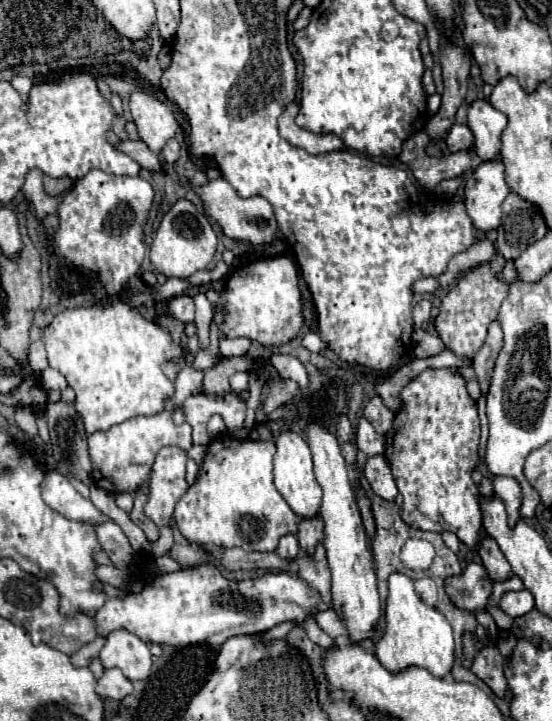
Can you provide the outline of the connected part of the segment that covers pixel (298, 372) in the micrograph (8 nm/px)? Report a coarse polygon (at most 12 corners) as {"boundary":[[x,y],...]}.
{"boundary":[[272,355],[270,362],[282,379],[295,381],[304,393],[309,379],[295,357]]}

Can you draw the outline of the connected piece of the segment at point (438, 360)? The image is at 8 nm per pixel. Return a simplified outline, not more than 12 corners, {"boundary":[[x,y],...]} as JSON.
{"boundary":[[445,353],[415,359],[377,387],[383,403],[399,413],[399,393],[425,369],[445,367]]}

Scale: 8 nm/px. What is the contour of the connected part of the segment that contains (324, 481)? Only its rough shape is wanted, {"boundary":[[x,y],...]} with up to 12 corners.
{"boundary":[[309,423],[335,613],[351,641],[381,615],[373,553],[335,435]]}

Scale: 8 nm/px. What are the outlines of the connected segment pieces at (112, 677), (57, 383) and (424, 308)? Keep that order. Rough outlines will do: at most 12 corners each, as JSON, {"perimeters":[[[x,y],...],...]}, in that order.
{"perimeters":[[[105,669],[95,691],[121,701],[133,685],[119,669]],[[51,367],[43,371],[41,383],[53,385],[63,391],[67,385],[57,369]],[[419,301],[413,309],[413,321],[427,331],[431,323],[431,303]]]}

